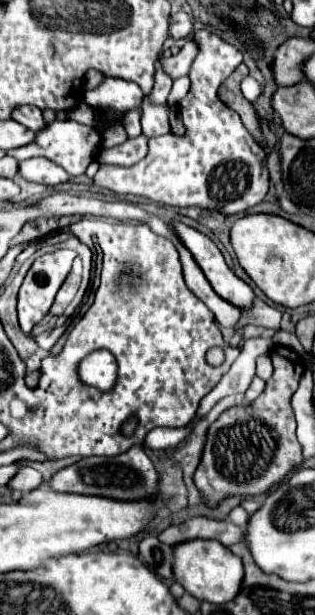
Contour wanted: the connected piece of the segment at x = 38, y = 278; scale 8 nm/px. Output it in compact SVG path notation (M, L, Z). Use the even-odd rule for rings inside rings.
M59 249L49 255L41 255L31 265L25 281L19 289L19 325L25 333L39 323L53 305L53 295L59 291L61 283L69 275L73 263L69 249Z

